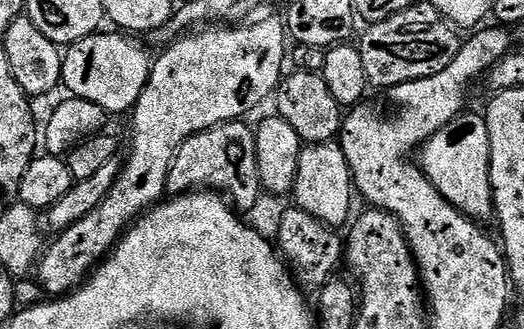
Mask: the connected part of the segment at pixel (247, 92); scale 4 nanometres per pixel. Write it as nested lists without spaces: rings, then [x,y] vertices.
[[[274,16],[268,17],[267,20],[258,20],[255,24],[250,23],[251,22],[238,22],[233,26],[210,26],[205,30],[194,30],[189,34],[179,35],[177,37],[178,41],[176,41],[171,48],[164,49],[163,52],[159,54],[158,58],[156,56],[156,59],[150,66],[150,76],[147,79],[147,84],[144,86],[143,93],[140,94],[139,100],[135,102],[132,109],[132,115],[129,117],[129,119],[131,118],[130,153],[128,153],[127,156],[124,156],[122,170],[119,173],[119,177],[116,178],[115,185],[112,186],[107,197],[104,198],[104,200],[100,202],[100,204],[96,206],[90,214],[84,215],[84,218],[80,218],[78,222],[72,226],[68,226],[67,229],[59,231],[57,235],[54,236],[55,240],[52,241],[51,244],[49,241],[49,243],[45,245],[36,269],[36,277],[38,276],[39,282],[42,283],[43,290],[47,292],[45,294],[47,297],[57,298],[66,296],[82,287],[82,285],[90,279],[91,273],[94,269],[97,268],[98,265],[101,264],[117,246],[118,241],[122,239],[122,236],[128,231],[130,225],[136,223],[137,220],[140,219],[143,214],[150,211],[154,205],[162,203],[164,197],[167,195],[166,183],[168,182],[170,167],[176,158],[179,146],[184,142],[188,142],[188,138],[192,138],[196,134],[200,134],[209,128],[215,128],[221,124],[226,124],[229,120],[242,120],[243,118],[246,118],[246,115],[248,115],[253,108],[260,107],[269,96],[271,99],[271,97],[277,93],[278,85],[281,84],[284,79],[284,71],[282,72],[282,67],[286,64],[286,44],[288,45],[286,25],[281,19],[279,19],[279,17],[277,20]]]

